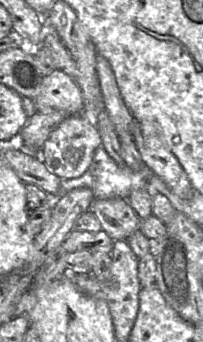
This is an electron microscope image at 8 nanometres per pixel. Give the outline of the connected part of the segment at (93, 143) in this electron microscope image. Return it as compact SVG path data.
M82 114L65 118L50 134L41 149L41 160L47 169L60 179L82 176L89 168L95 151L101 146L101 137L94 121Z

